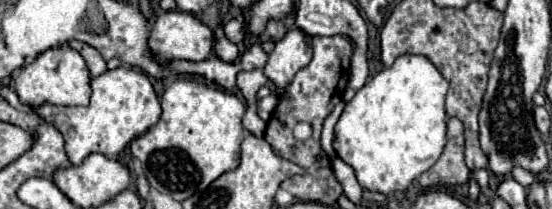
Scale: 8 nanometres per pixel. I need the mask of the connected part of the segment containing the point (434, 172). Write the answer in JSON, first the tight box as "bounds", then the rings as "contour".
{"bounds":[420,118,470,188],"contour":[[[460,118],[448,120],[448,144],[440,160],[420,176],[424,188],[438,184],[462,184],[470,178],[470,170],[464,164],[464,124]]]}

